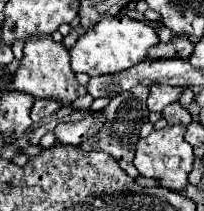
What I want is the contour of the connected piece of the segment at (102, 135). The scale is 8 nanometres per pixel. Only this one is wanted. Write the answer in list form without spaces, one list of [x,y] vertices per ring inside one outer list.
[[[135,86],[133,90],[127,90],[127,92],[121,92],[119,96],[115,96],[109,102],[109,106],[103,110],[105,116],[107,116],[107,124],[99,130],[97,136],[89,138],[89,142],[83,142],[81,150],[87,150],[87,152],[103,150],[103,152],[111,154],[119,162],[119,166],[123,170],[127,170],[127,174],[131,178],[139,178],[141,174],[137,174],[137,168],[133,166],[133,156],[135,156],[135,144],[139,140],[139,130],[147,122],[147,116],[149,116],[147,96],[149,96],[149,88],[147,86]]]

